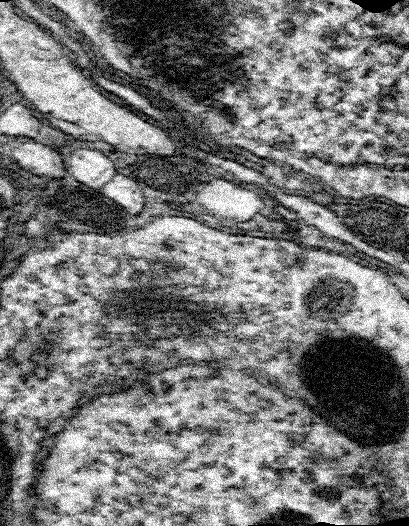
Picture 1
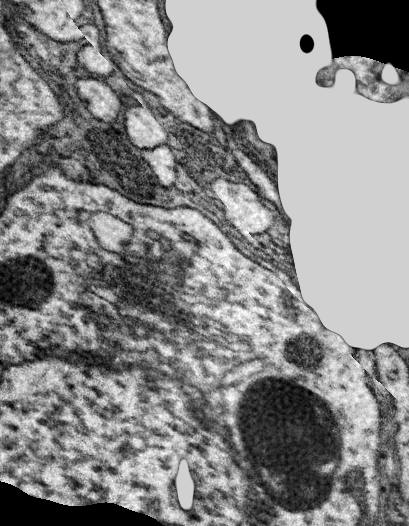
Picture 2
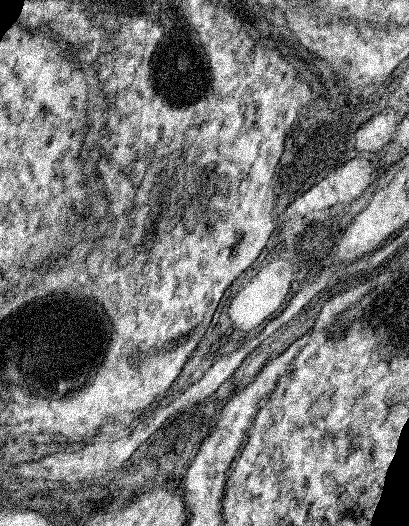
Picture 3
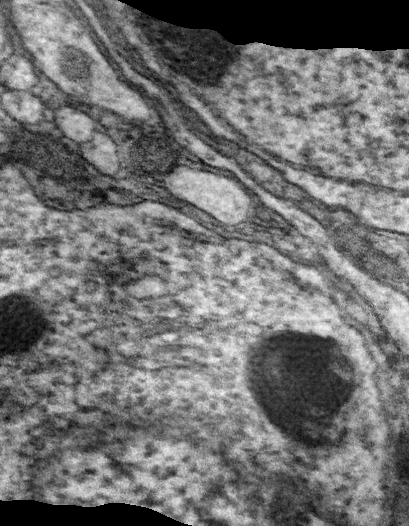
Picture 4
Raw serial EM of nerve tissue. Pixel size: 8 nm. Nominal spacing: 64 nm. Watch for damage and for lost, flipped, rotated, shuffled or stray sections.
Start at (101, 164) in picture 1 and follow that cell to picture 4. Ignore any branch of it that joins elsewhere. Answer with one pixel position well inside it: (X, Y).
(76, 124)

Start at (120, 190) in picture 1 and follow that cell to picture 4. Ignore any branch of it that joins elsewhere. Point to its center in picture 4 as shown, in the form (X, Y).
(103, 152)

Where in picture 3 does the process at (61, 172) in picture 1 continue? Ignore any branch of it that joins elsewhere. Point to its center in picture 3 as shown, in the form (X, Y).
(379, 130)

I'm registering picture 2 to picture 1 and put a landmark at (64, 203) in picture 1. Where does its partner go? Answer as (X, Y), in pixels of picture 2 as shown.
(110, 156)

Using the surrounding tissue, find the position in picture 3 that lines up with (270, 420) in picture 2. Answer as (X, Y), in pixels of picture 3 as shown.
(60, 333)

